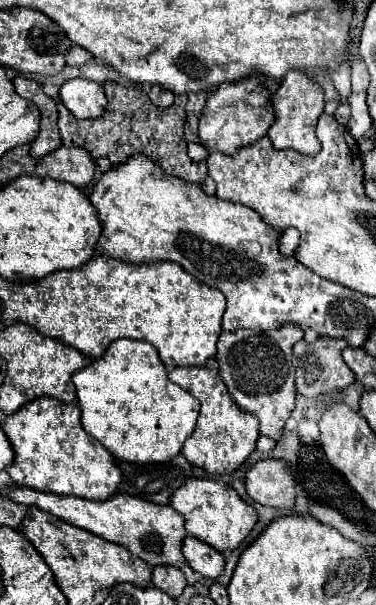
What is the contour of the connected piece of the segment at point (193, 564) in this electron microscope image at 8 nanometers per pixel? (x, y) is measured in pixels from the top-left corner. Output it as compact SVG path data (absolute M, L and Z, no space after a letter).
M186 536L182 540L182 554L188 566L206 578L218 578L224 570L224 556L220 552L214 552L214 548L208 544L194 540L194 536Z

